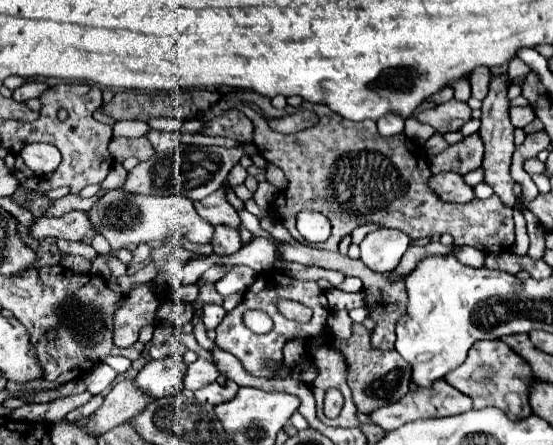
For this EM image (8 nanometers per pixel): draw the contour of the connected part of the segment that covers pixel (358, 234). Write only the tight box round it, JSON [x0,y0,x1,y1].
[352,223,382,244]

